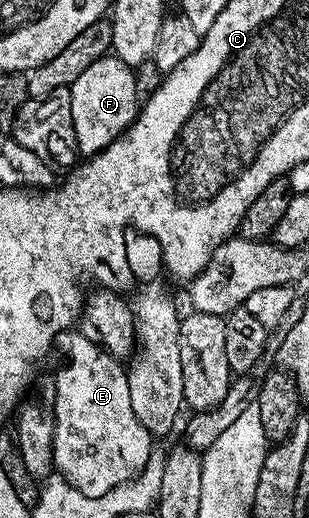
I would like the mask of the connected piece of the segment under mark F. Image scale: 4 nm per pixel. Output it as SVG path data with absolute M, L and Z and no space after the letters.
M114 54L91 62L68 86L71 98L71 122L75 126L77 151L82 157L96 156L115 142L137 119L139 105L135 98L134 69Z

